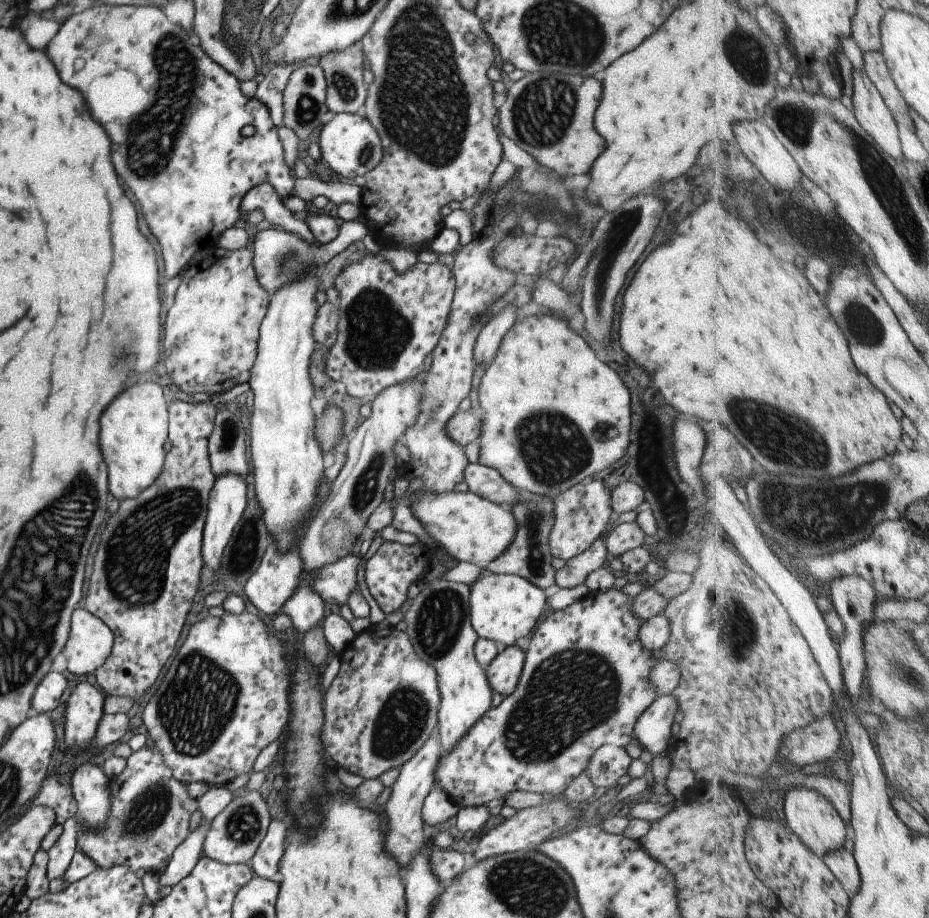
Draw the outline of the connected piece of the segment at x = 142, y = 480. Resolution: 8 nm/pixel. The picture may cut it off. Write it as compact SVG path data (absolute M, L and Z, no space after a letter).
M154 380L145 384L136 384L132 390L126 390L104 414L100 422L100 448L104 454L104 462L108 466L108 480L110 480L110 492L118 500L136 500L138 496L163 474L165 459L167 456L164 444L169 440L169 397L166 386L156 384Z

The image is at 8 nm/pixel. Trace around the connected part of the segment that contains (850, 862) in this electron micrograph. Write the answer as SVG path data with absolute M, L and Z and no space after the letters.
M841 849L836 853L827 854L825 859L834 875L843 883L848 892L852 896L856 896L862 886L862 876L855 854Z

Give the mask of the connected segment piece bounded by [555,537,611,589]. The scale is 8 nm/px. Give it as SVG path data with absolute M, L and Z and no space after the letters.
M599 537L588 551L566 561L566 566L555 572L555 584L560 589L580 587L592 572L599 570L603 565L606 566L610 558L605 544Z

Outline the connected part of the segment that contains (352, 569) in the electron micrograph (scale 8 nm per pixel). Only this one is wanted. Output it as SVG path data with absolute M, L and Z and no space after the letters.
M346 553L344 557L329 563L313 572L309 580L311 590L315 591L322 601L336 605L344 605L350 591L357 584L357 570L361 562L361 556Z

